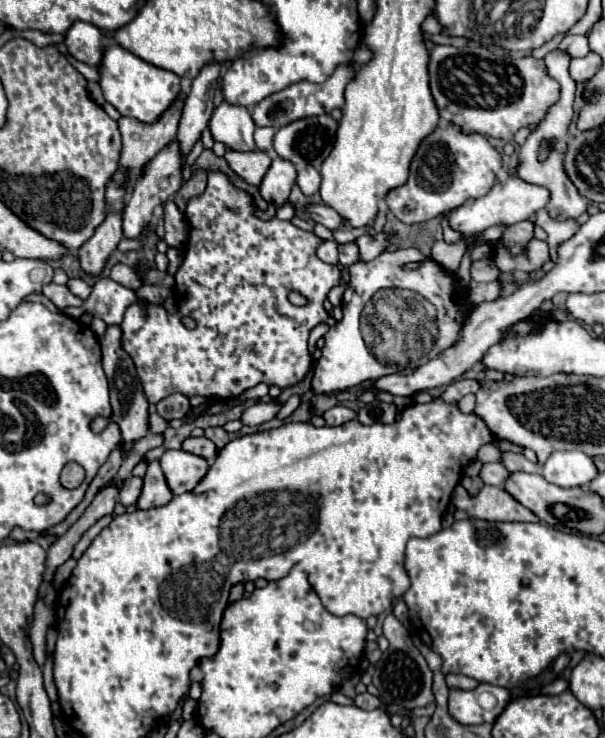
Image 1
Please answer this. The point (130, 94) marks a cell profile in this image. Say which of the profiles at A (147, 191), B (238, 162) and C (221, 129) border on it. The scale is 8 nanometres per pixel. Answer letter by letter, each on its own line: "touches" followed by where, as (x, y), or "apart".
A: apart
B: apart
C: apart

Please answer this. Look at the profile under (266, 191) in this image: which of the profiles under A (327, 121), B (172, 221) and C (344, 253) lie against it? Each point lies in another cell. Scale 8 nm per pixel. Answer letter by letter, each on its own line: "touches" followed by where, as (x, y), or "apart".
A: touches (287, 161)
B: apart
C: apart

